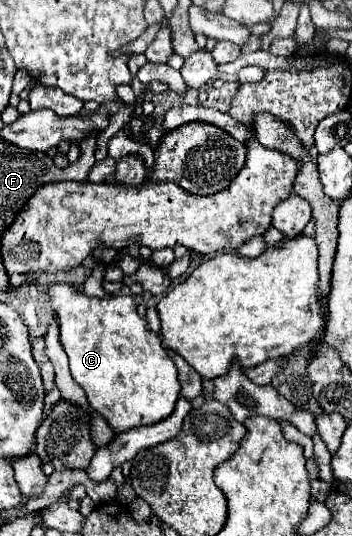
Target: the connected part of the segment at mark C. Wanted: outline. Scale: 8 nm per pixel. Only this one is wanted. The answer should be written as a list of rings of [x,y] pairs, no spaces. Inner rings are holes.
[[[53,283],[47,289],[47,297],[53,313],[59,319],[59,341],[69,357],[71,377],[83,387],[89,405],[101,413],[117,433],[157,423],[173,413],[181,393],[177,369],[163,349],[159,335],[147,327],[145,317],[139,317],[137,303],[131,295],[111,295],[109,299],[99,299],[87,297],[69,283]]]

